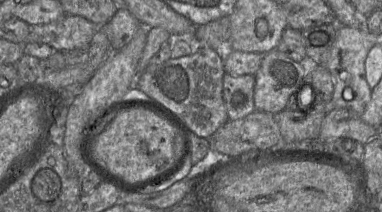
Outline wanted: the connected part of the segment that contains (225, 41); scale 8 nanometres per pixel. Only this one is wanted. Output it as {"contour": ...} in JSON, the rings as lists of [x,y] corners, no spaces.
{"contour":[[[229,16],[198,25],[194,36],[201,45],[215,50],[223,60],[233,51]]]}

